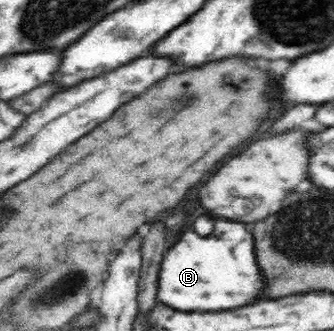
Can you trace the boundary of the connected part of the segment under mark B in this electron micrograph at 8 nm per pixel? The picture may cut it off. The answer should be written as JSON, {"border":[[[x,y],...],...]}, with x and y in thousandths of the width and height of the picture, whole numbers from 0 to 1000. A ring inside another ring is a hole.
{"border":[[[659,665],[623,713],[551,701],[491,767],[473,828],[473,906],[551,943],[647,943],[737,924],[766,912],[760,882],[787,864],[787,837],[760,792],[760,722],[731,674]]]}

